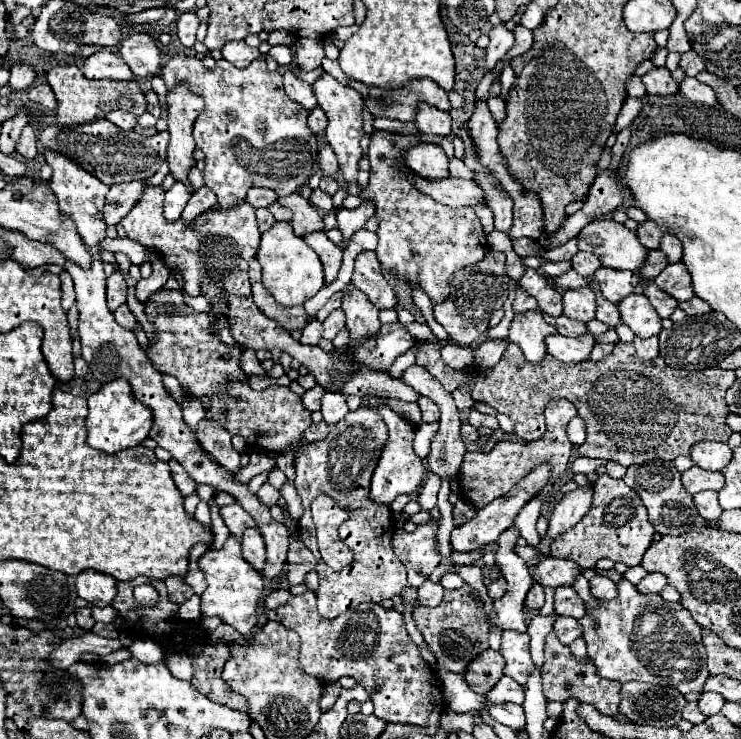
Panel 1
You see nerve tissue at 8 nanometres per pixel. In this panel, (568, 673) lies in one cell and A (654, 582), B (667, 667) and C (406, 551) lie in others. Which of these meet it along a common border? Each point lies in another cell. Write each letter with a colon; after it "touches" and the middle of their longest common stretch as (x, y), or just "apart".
A: apart
B: touches (601, 675)
C: apart

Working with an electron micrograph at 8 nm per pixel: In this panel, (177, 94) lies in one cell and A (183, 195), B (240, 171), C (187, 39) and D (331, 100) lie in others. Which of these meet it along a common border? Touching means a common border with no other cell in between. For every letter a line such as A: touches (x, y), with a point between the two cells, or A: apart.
A: touches (186, 185)
B: touches (199, 113)
C: apart
D: apart

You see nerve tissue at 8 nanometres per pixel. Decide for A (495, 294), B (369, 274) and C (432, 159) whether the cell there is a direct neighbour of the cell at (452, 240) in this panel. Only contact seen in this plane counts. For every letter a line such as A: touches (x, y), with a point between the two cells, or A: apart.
A: touches (455, 274)
B: touches (379, 263)
C: touches (408, 149)

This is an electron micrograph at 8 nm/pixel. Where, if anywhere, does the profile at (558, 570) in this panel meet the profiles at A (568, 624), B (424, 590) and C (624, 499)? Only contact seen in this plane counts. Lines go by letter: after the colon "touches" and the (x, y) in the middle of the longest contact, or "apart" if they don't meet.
A: apart
B: apart
C: touches (569, 558)

